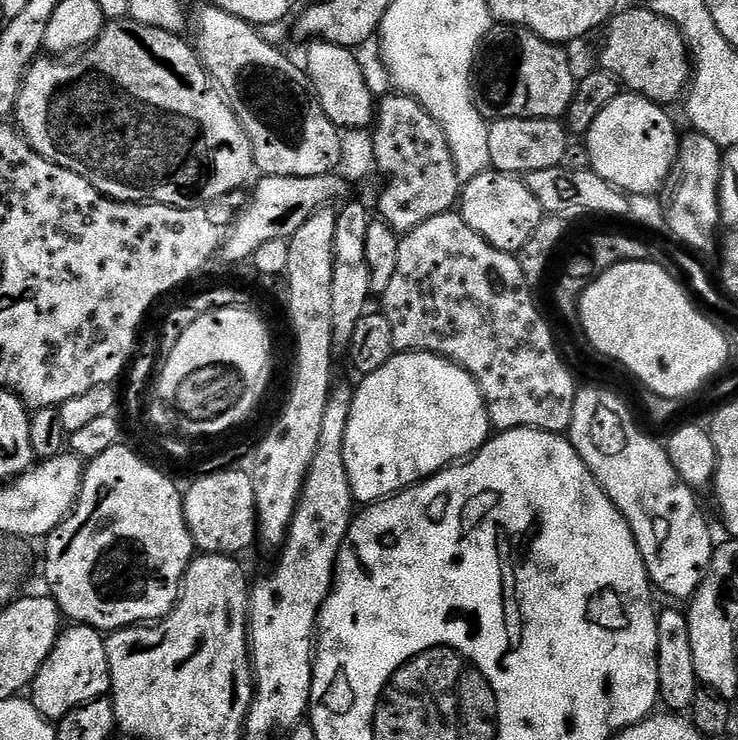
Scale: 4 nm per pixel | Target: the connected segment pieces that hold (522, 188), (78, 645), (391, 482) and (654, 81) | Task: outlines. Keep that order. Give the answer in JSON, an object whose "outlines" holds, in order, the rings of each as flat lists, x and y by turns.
{"outlines":[[[489,170,478,174,478,178,467,181,463,185,458,201,461,218,490,246,503,252,519,254,522,246,530,239,530,234,538,230,538,222,546,215,543,206,530,194,527,183,519,176,511,176,509,172]],[[73,623,68,627,61,631,54,650,50,650,30,685,32,704,53,722,66,718,70,710,86,702,105,699,112,691,112,667,106,654,105,637,97,628,85,624]],[[401,352,393,354,378,370,367,373,364,380,352,394,352,405,350,406,350,418,346,422,346,438,344,439,344,461,346,462,346,474,350,482,353,501,367,506,375,504,377,500,383,500,386,496,394,496,397,492,402,492,406,488,411,488,413,484,420,483,421,480,428,480,438,472,443,472,445,468,463,462,469,456,473,456,481,448,493,431,491,422,488,421,488,411,484,405,484,395,482,394,478,382,464,368,453,364,451,360,444,359,443,356,435,356,433,352]],[[651,7,628,8,617,11,603,29,604,45,600,48,599,67,615,76,627,91,636,92,653,100,655,104,669,106,676,99,685,95,690,83,690,77,694,71,694,65,690,59,688,45,684,42,684,35,674,27,666,18,654,14]]]}

